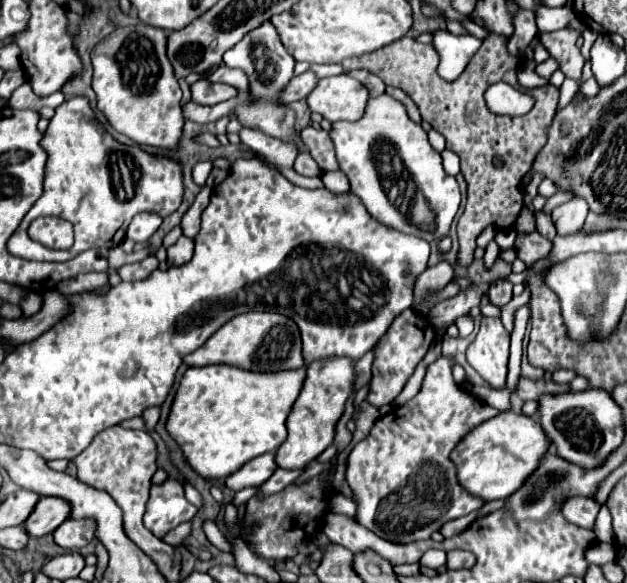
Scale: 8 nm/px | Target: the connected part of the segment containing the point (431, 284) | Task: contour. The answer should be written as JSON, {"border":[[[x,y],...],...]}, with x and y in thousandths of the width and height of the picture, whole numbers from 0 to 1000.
{"border":[[[702,448],[695,458],[683,458],[663,482],[660,523],[670,523],[686,496],[705,496],[724,475],[724,458],[715,448]]]}

